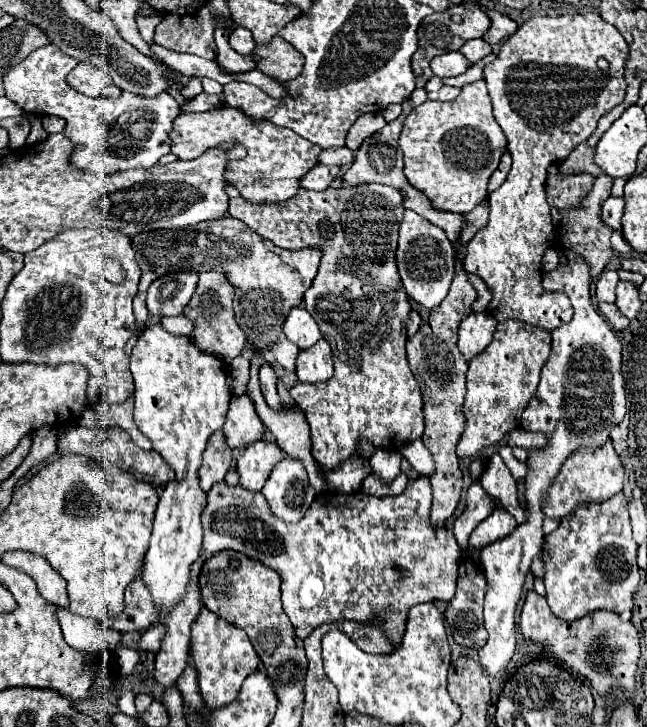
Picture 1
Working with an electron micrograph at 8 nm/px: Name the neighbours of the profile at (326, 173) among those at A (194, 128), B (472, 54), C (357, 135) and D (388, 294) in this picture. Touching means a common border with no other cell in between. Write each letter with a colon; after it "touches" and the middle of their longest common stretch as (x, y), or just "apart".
A: touches (305, 173)
B: apart
C: apart
D: touches (314, 190)

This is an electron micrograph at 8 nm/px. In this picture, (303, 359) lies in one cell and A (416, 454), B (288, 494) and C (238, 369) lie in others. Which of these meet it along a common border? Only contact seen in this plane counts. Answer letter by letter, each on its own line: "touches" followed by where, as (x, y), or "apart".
A: apart
B: apart
C: apart

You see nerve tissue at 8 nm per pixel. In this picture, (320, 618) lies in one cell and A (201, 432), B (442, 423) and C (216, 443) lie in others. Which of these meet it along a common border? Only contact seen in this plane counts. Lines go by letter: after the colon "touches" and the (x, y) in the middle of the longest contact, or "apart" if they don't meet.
A: touches (202, 524)
B: touches (431, 505)
C: touches (214, 483)

